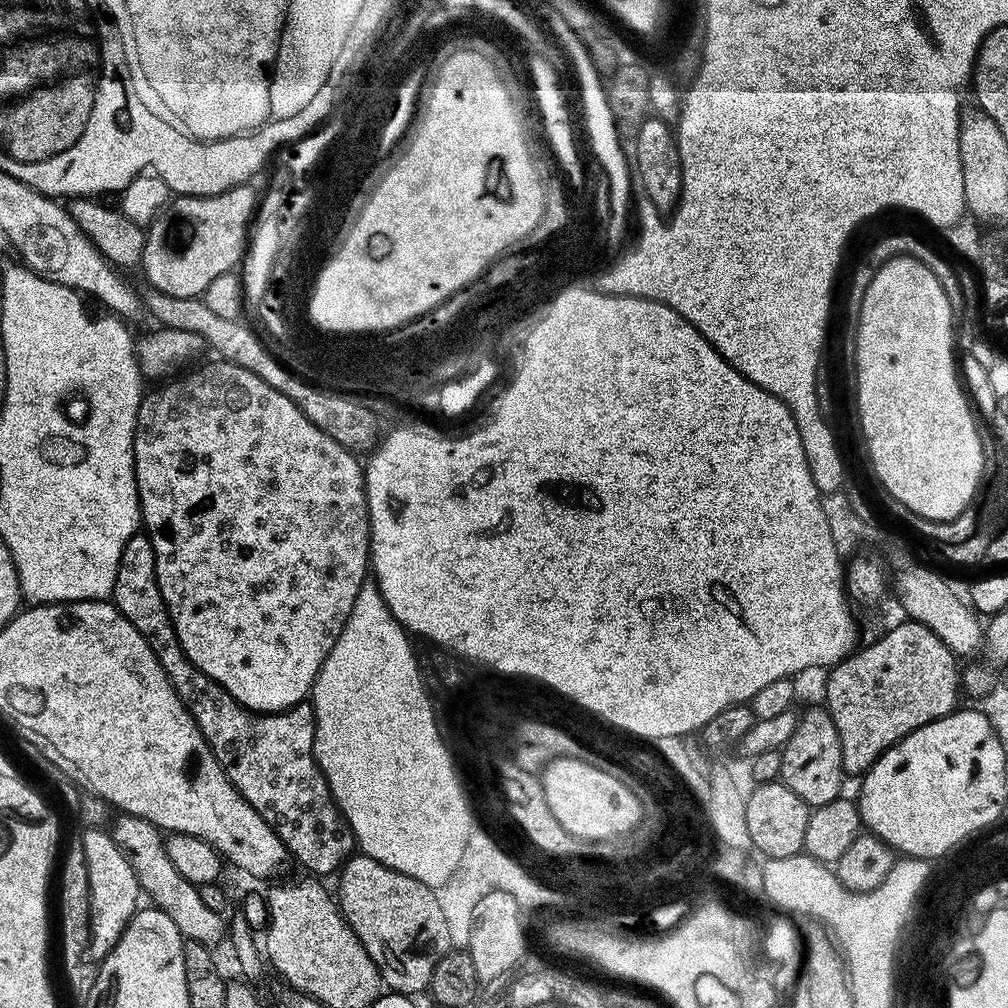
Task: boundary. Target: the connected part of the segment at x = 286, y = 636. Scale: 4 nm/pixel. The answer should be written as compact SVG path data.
M225 359L217 363L208 364L189 376L181 375L176 378L181 380L173 379L168 382L173 384L157 392L149 391L147 403L134 412L134 466L140 515L154 546L158 586L186 658L190 658L202 674L214 678L214 682L225 688L241 708L249 708L252 712L287 712L313 691L316 676L342 634L354 600L358 598L359 588L366 581L370 568L370 541L364 470L361 461L356 461L357 457L351 451L314 426L314 422L310 422L285 394L240 365Z

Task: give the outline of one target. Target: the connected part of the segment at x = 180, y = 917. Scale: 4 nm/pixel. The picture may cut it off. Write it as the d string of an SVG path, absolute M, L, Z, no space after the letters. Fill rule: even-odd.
M127 814L117 815L117 820L110 827L112 840L122 850L122 854L130 862L134 874L140 883L141 893L148 896L153 905L162 909L178 926L181 936L185 940L197 940L200 944L208 944L220 936L220 931L225 931L226 924L222 921L221 913L209 910L202 902L200 889L191 884L178 872L174 863L170 860L165 848L165 833L155 828L149 820L141 816L130 816Z

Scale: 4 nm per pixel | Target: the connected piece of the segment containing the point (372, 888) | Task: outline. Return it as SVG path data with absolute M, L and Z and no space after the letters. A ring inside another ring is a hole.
M363 854L349 857L341 868L338 879L340 886L338 892L336 890L336 900L340 911L378 966L385 987L400 995L418 996L423 989L425 991L431 985L438 962L452 948L450 928L445 923L438 903L439 895L433 887Z

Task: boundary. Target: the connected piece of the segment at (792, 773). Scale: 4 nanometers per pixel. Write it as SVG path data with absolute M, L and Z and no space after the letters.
M827 707L812 708L801 715L794 734L784 743L780 752L782 770L780 780L809 809L826 806L826 802L834 802L841 795L840 787L846 781L846 773L842 766L842 746L838 742L838 730L830 718Z

